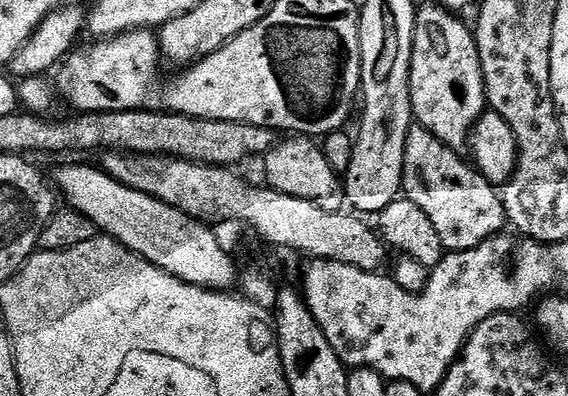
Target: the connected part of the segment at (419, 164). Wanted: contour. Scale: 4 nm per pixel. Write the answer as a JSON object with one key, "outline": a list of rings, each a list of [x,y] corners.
{"outline":[[[412,130],[405,144],[405,164],[403,178],[403,195],[414,206],[426,210],[426,218],[434,222],[434,230],[438,230],[438,238],[442,238],[448,252],[465,252],[477,248],[491,236],[501,235],[506,228],[504,201],[501,193],[486,178],[476,171],[467,159],[459,160],[457,153],[447,148],[441,140],[428,135],[423,130]]]}

